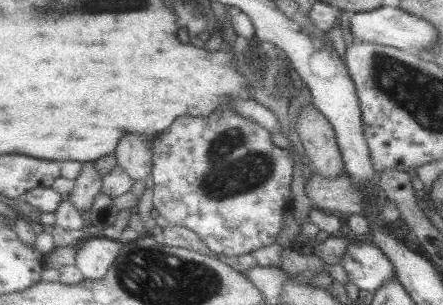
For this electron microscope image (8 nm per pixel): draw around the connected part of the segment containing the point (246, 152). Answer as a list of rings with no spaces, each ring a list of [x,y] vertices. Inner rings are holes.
[[[231,109],[213,110],[203,117],[180,115],[151,139],[152,207],[168,225],[183,226],[194,231],[214,255],[243,255],[275,242],[283,211],[291,198],[289,183],[293,160],[287,150],[271,142],[270,131],[245,119]]]

